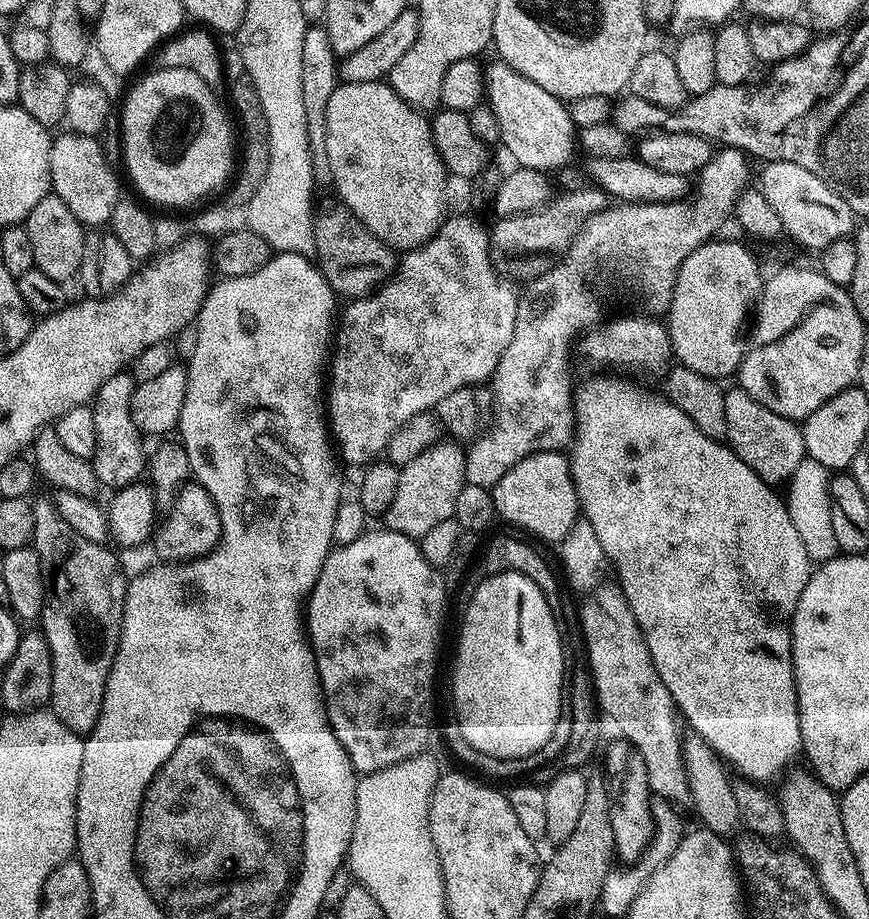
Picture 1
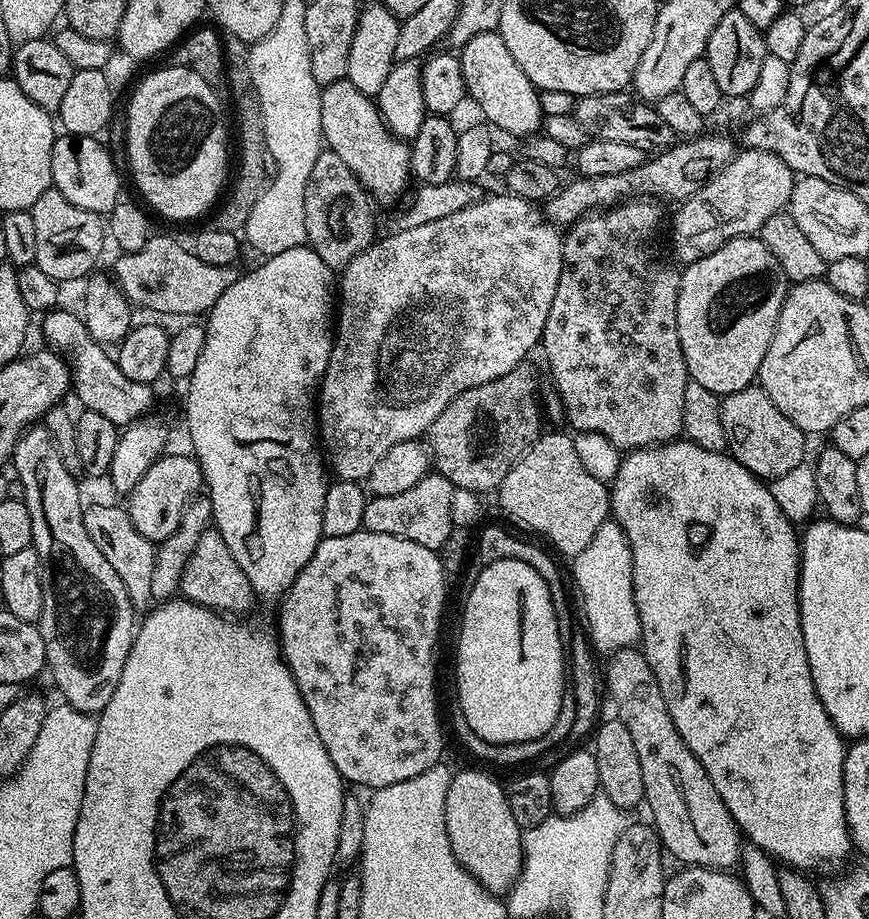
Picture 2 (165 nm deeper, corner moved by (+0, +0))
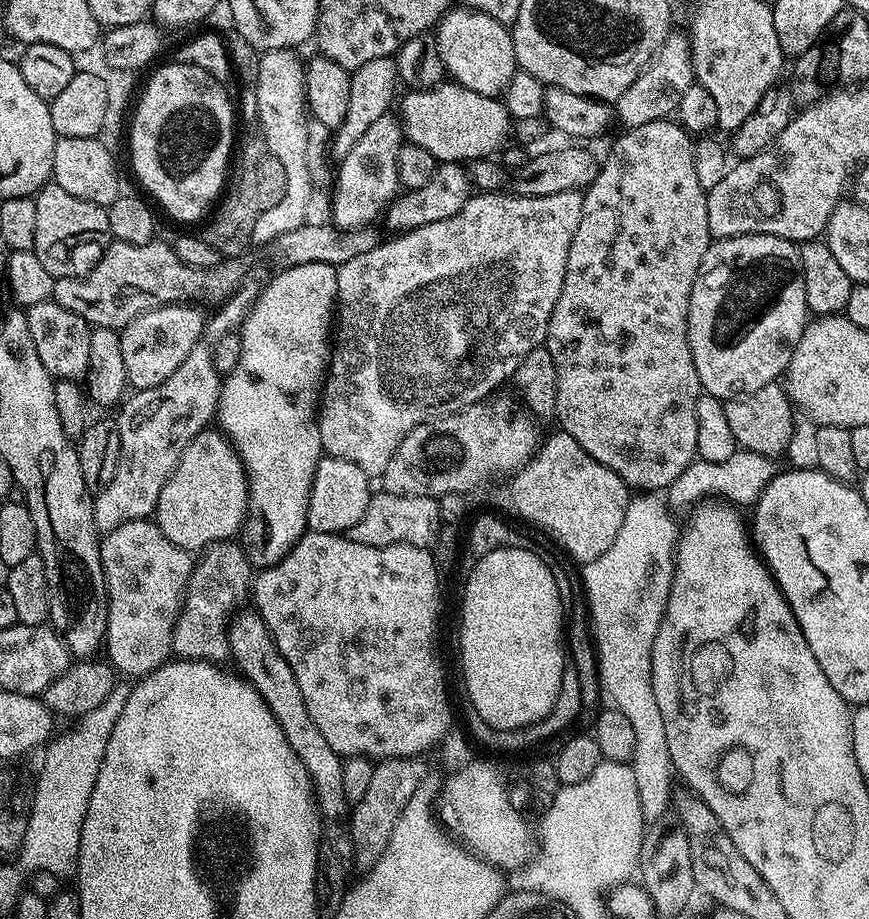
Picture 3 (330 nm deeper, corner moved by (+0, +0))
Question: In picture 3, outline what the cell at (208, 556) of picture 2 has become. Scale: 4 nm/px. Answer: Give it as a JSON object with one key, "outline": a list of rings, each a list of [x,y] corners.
{"outline":[[[240,610],[229,619],[227,631],[228,652],[236,659],[239,675],[252,684],[266,706],[270,706],[278,726],[282,726],[282,734],[286,734],[286,742],[290,742],[290,750],[294,750],[302,766],[306,766],[319,815],[329,816],[332,820],[338,819],[343,812],[345,815],[350,805],[342,790],[342,757],[326,743],[326,737],[318,731],[318,726],[314,726],[314,718],[310,718],[310,710],[306,710],[306,702],[302,702],[302,690],[298,690],[294,670],[290,670],[290,662],[282,658],[266,622],[262,622],[255,610]]]}

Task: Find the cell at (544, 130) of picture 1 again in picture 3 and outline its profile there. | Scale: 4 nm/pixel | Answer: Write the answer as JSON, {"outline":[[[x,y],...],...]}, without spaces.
{"outline":[[[463,6],[445,12],[434,29],[438,54],[442,54],[445,73],[455,83],[483,96],[499,97],[508,89],[510,78],[518,71],[511,31],[494,18]]]}

